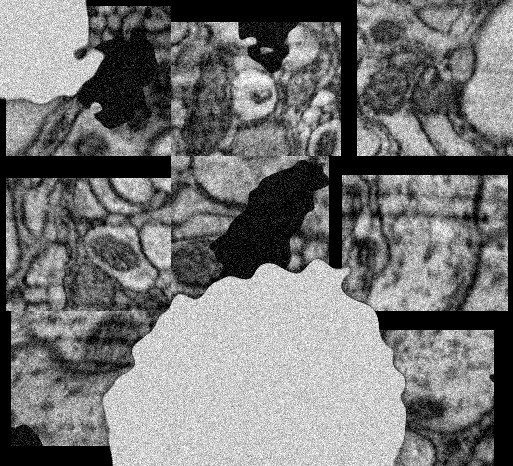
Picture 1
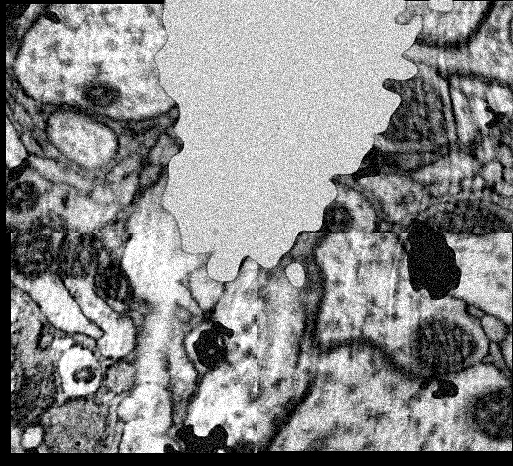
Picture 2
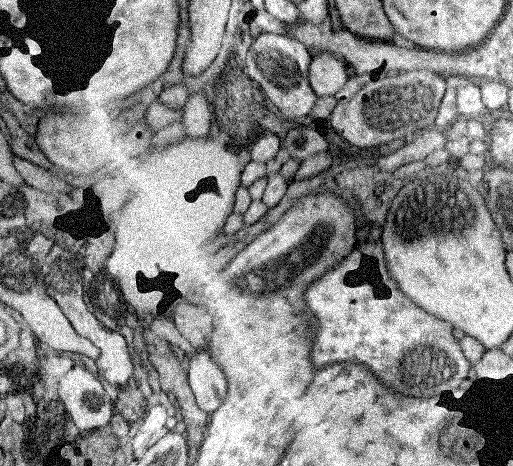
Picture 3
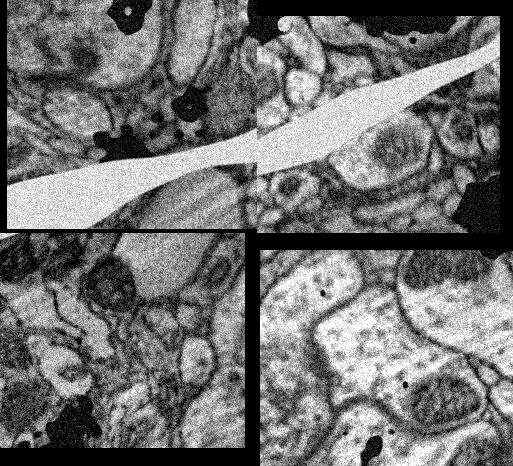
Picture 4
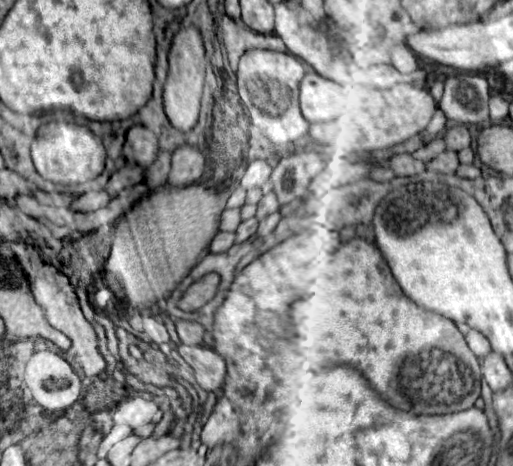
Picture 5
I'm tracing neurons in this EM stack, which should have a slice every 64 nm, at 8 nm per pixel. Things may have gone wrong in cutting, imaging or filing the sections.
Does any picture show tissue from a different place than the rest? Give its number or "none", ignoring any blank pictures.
none

